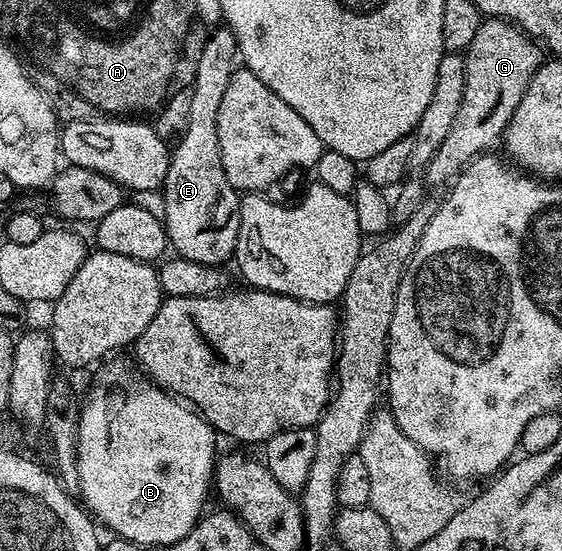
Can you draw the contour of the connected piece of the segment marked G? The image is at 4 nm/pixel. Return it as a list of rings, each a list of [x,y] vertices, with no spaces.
[[[484,18],[478,26],[478,34],[474,34],[474,42],[470,42],[463,57],[466,86],[462,90],[462,106],[454,118],[454,126],[450,126],[446,138],[442,138],[442,146],[438,146],[434,158],[426,166],[426,180],[431,187],[433,184],[434,187],[443,189],[451,185],[477,156],[487,153],[491,149],[488,147],[503,137],[518,102],[522,102],[522,94],[526,94],[526,86],[530,86],[530,78],[534,78],[541,64],[545,63],[546,52],[532,36],[520,29],[520,25],[513,24],[511,20]]]

